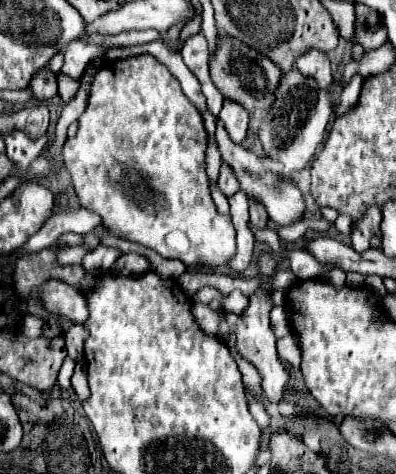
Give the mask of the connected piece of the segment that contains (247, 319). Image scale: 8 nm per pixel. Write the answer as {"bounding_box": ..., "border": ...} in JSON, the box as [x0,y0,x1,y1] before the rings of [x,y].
{"bounding_box":[236,293,290,405],"border":[[[254,293],[250,297],[250,305],[248,309],[242,313],[242,323],[240,327],[236,329],[236,337],[238,337],[238,351],[240,355],[244,355],[248,361],[252,361],[260,375],[262,375],[262,389],[264,389],[264,395],[266,399],[272,403],[272,405],[278,405],[282,399],[284,399],[284,391],[286,391],[286,385],[290,381],[290,373],[288,369],[284,367],[284,363],[280,361],[278,353],[276,353],[276,337],[270,329],[270,309],[272,309],[272,301],[268,297],[268,293]]]}

